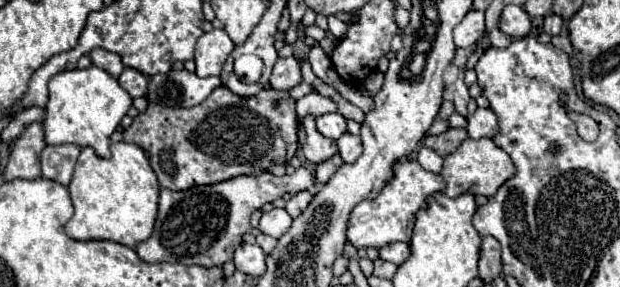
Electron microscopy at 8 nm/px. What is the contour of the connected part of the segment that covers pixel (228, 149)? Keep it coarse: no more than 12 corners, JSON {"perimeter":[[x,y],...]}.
{"perimeter":[[221,85],[153,107],[123,141],[183,191],[285,161],[295,101]]}

